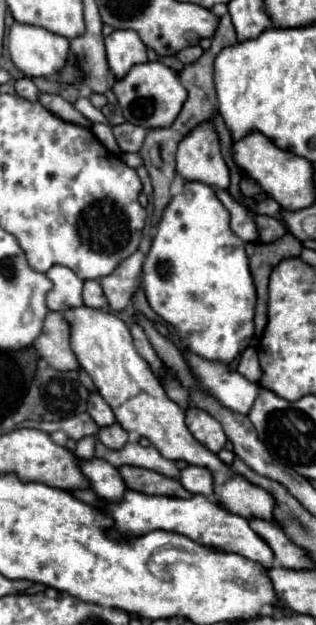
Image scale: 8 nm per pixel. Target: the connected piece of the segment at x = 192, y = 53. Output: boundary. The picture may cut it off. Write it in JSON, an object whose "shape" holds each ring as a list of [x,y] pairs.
{"shape":[[[189,46],[189,48],[185,48],[185,50],[181,50],[179,54],[177,54],[177,58],[185,64],[185,66],[189,66],[189,64],[193,64],[193,60],[197,60],[199,56],[201,56],[201,46]]]}

